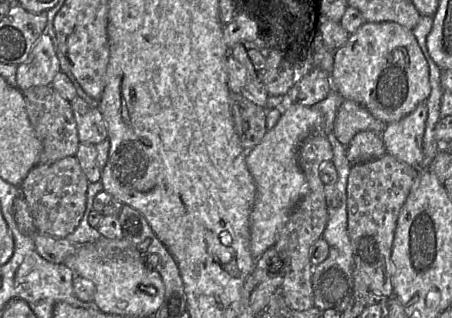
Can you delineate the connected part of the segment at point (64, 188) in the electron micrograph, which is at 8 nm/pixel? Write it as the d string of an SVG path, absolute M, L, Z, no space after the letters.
M67 156L51 164L33 167L19 188L29 207L36 231L57 238L66 238L71 234L83 217L88 184L75 156Z

